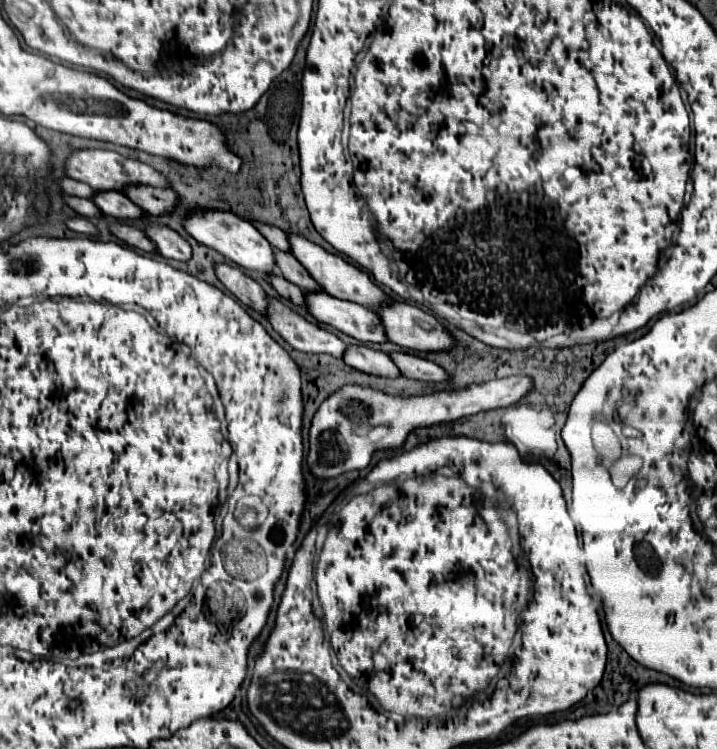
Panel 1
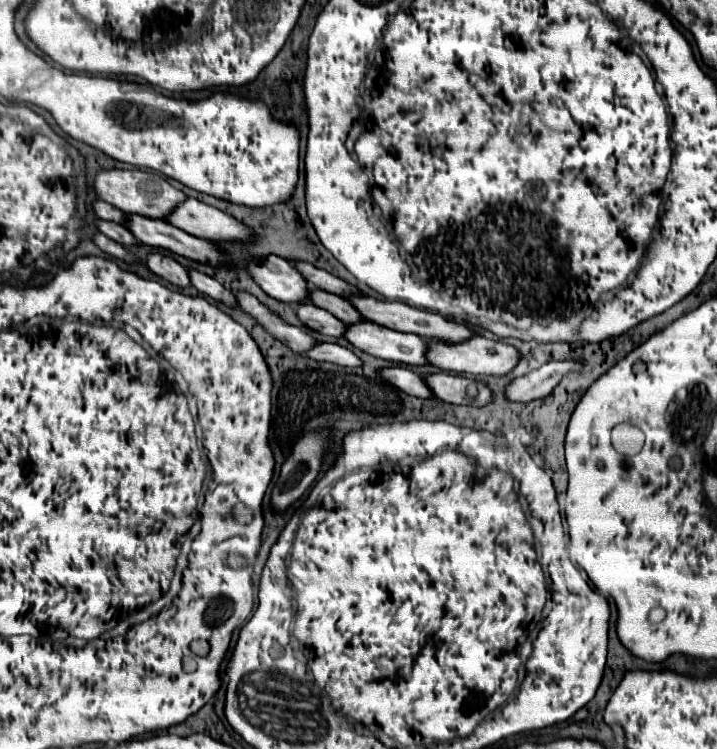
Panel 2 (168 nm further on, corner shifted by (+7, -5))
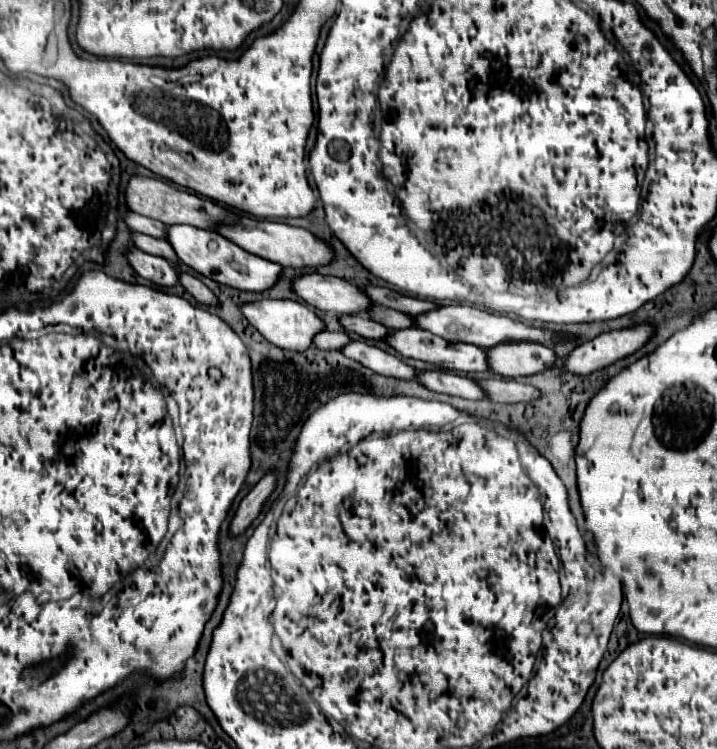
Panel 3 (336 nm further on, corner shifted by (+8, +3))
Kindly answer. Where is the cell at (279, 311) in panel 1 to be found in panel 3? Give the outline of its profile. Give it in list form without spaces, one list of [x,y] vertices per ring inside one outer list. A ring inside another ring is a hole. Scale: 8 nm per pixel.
[[[354,341],[354,343],[348,343],[342,353],[350,359],[356,359],[360,361],[364,367],[372,369],[374,373],[380,373],[384,377],[396,377],[396,379],[416,379],[418,377],[418,369],[404,363],[400,357],[388,353],[388,351],[382,351],[374,345],[368,345],[364,341]]]

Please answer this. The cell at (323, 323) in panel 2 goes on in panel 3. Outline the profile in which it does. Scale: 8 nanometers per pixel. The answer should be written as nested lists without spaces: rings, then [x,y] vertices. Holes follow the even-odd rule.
[[[346,315],[346,317],[342,317],[342,327],[348,331],[354,331],[366,339],[376,339],[376,341],[384,341],[390,333],[388,327],[384,327],[382,323],[374,321],[368,315],[356,315],[356,317]]]

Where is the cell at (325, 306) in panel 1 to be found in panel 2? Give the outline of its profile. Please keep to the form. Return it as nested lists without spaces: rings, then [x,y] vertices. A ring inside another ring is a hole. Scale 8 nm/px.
[[[359,321],[347,325],[343,337],[367,355],[407,365],[427,365],[425,341],[419,335],[387,329],[371,321]]]

